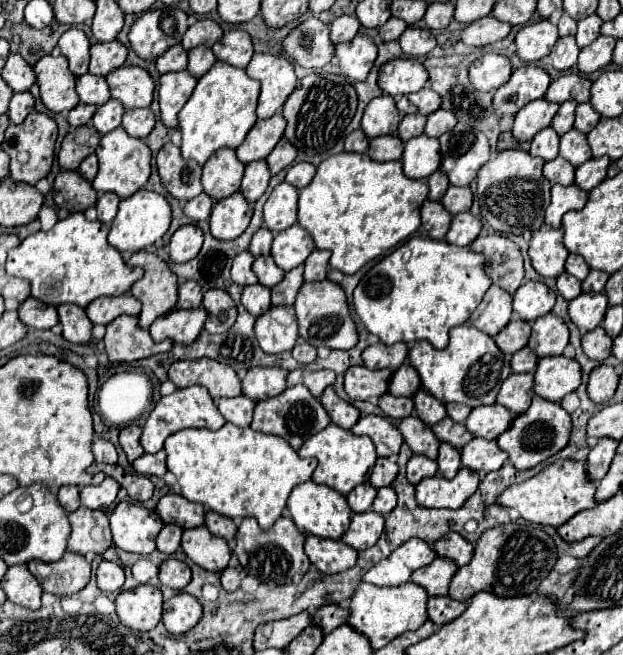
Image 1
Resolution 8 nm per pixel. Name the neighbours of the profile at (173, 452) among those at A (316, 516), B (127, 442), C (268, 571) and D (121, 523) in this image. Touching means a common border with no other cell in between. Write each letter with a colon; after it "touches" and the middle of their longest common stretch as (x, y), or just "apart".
A: touches (292, 490)
B: apart
C: touches (258, 523)
D: apart

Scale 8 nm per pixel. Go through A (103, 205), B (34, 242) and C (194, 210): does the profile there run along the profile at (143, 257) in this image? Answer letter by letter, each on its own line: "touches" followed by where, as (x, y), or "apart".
A: apart
B: touches (139, 278)
C: apart

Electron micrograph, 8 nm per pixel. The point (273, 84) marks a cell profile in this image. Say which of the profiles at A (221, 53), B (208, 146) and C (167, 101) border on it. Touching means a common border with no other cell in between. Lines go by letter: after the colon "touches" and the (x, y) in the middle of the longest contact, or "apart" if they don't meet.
A: touches (250, 60)
B: touches (259, 91)
C: apart

